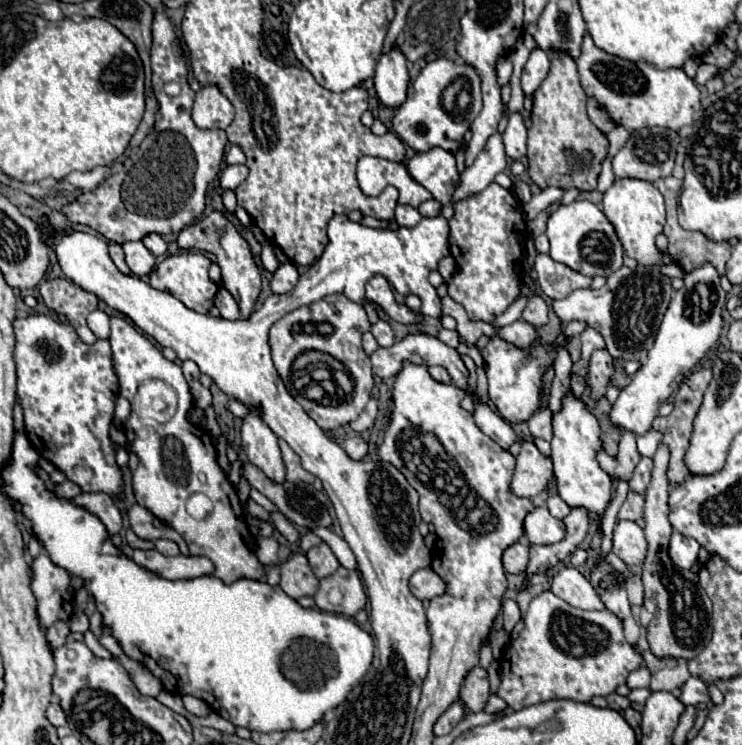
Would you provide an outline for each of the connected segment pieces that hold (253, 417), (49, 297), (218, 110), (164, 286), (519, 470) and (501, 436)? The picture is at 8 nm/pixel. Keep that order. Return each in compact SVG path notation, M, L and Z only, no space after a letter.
M248 408L248 414L242 418L240 434L242 434L242 450L246 452L248 460L274 482L284 482L286 470L278 448L278 436L262 422L260 412Z
M52 278L40 284L40 296L50 310L68 318L82 342L96 342L96 336L86 326L86 316L98 308L98 298L94 294L78 288L66 278Z
M202 86L196 94L192 118L200 128L228 128L234 120L234 106L218 86Z
M182 252L176 256L168 256L152 270L152 274L148 276L148 284L156 290L170 292L182 304L196 312L208 312L214 306L214 296L218 292L218 286L208 278L210 264L212 262L202 252Z
M522 442L522 450L516 456L516 468L514 468L514 476L512 476L512 482L510 482L512 494L516 494L520 498L534 498L534 496L538 496L546 490L550 478L552 478L550 458L546 458L532 442Z
M472 396L474 404L476 404L476 412L474 412L474 420L476 420L476 426L486 434L490 436L496 444L500 444L502 448L510 448L510 444L514 444L518 440L516 432L512 430L512 426L500 418L492 408L488 408L486 404L480 404L476 396Z

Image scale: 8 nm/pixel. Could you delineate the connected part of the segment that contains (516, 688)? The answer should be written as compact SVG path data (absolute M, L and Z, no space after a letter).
M550 590L540 594L530 602L530 610L526 614L526 626L520 638L516 638L508 654L502 658L502 682L498 688L498 696L514 710L522 710L532 704L548 702L548 700L576 700L590 702L594 696L608 696L620 684L626 682L628 674L642 664L642 656L630 646L622 632L622 622L610 610L582 610L574 608L562 598L554 596Z

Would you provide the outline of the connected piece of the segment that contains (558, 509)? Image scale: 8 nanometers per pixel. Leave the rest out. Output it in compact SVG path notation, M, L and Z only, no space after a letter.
M550 492L550 496L548 496L548 500L546 500L546 506L548 506L548 510L550 510L550 514L554 516L554 518L566 518L568 514L570 514L570 508L568 508L568 504L556 494L556 492Z

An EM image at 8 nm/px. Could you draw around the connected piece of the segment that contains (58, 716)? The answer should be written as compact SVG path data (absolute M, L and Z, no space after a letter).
M54 698L52 700L52 704L48 706L48 710L46 710L46 718L52 722L52 726L66 726L66 716L64 716L64 712L62 712L62 708L60 708L60 704L58 704L58 700Z

